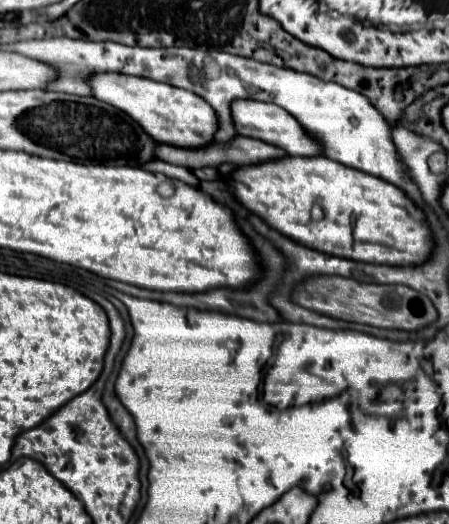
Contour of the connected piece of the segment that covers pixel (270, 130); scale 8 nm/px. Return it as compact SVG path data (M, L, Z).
M238 99L238 101L234 101L234 105L230 105L230 109L232 109L234 129L236 129L238 135L268 141L270 145L280 147L288 155L304 155L304 157L320 155L320 145L314 139L310 139L304 133L304 129L300 127L300 123L288 111L284 111L282 107L278 107L274 103L254 101L254 99Z

